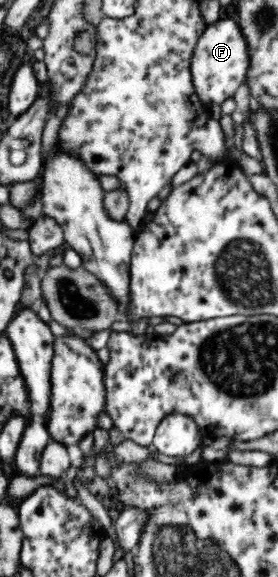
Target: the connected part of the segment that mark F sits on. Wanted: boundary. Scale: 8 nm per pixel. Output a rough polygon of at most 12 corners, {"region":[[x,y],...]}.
{"region":[[238,22],[207,25],[190,65],[203,106],[232,98],[250,60]]}

